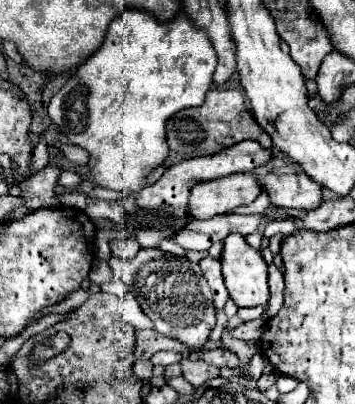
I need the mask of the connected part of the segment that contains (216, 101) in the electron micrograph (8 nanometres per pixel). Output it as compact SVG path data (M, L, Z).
M210 89L206 101L194 109L182 109L166 121L166 143L172 151L178 153L202 153L210 155L216 149L236 145L240 141L258 141L262 147L272 147L268 133L252 119L252 113L244 105L244 97L236 89Z

